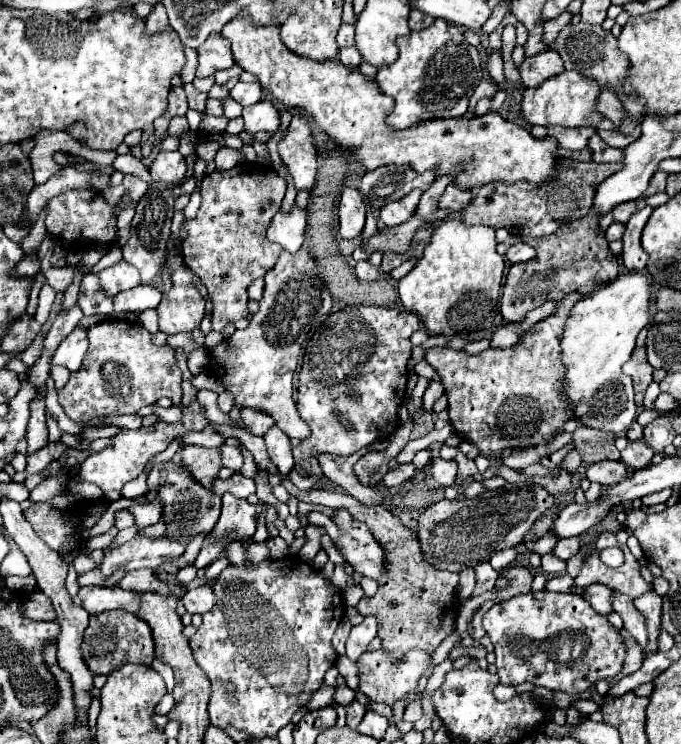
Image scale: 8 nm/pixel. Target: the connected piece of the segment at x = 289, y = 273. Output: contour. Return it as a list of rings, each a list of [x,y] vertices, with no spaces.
[[[307,249],[297,253],[283,251],[273,269],[265,273],[265,291],[259,313],[245,329],[237,329],[217,347],[207,351],[209,371],[217,375],[225,391],[235,395],[235,405],[263,411],[275,419],[291,439],[303,441],[309,433],[293,401],[293,373],[299,363],[303,343],[311,339],[331,309],[331,295],[317,275],[313,257]]]

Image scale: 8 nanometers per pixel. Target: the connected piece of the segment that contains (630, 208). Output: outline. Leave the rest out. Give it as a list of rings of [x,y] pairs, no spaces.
[[[637,199],[637,201],[629,201],[629,203],[623,203],[623,205],[617,205],[617,207],[613,209],[613,219],[619,221],[619,223],[627,223],[629,217],[631,217],[635,211],[643,209],[643,207],[645,207],[645,199]]]

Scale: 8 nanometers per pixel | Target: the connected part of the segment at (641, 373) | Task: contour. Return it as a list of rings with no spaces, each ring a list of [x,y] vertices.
[[[645,331],[639,333],[637,337],[637,345],[631,353],[631,359],[623,365],[623,373],[633,377],[633,387],[635,387],[635,403],[637,407],[641,409],[643,407],[643,395],[645,395],[645,389],[649,387],[649,383],[653,381],[651,379],[651,373],[653,373],[653,367],[647,363],[647,355],[645,355]]]

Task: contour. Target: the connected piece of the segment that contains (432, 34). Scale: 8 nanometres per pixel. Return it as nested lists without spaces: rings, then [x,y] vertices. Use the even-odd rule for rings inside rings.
[[[435,19],[423,31],[411,31],[407,37],[397,37],[399,59],[377,71],[377,85],[381,93],[395,99],[395,109],[387,117],[387,125],[407,129],[421,121],[461,117],[469,107],[469,97],[483,79],[481,55],[477,47],[469,45],[459,25]]]

